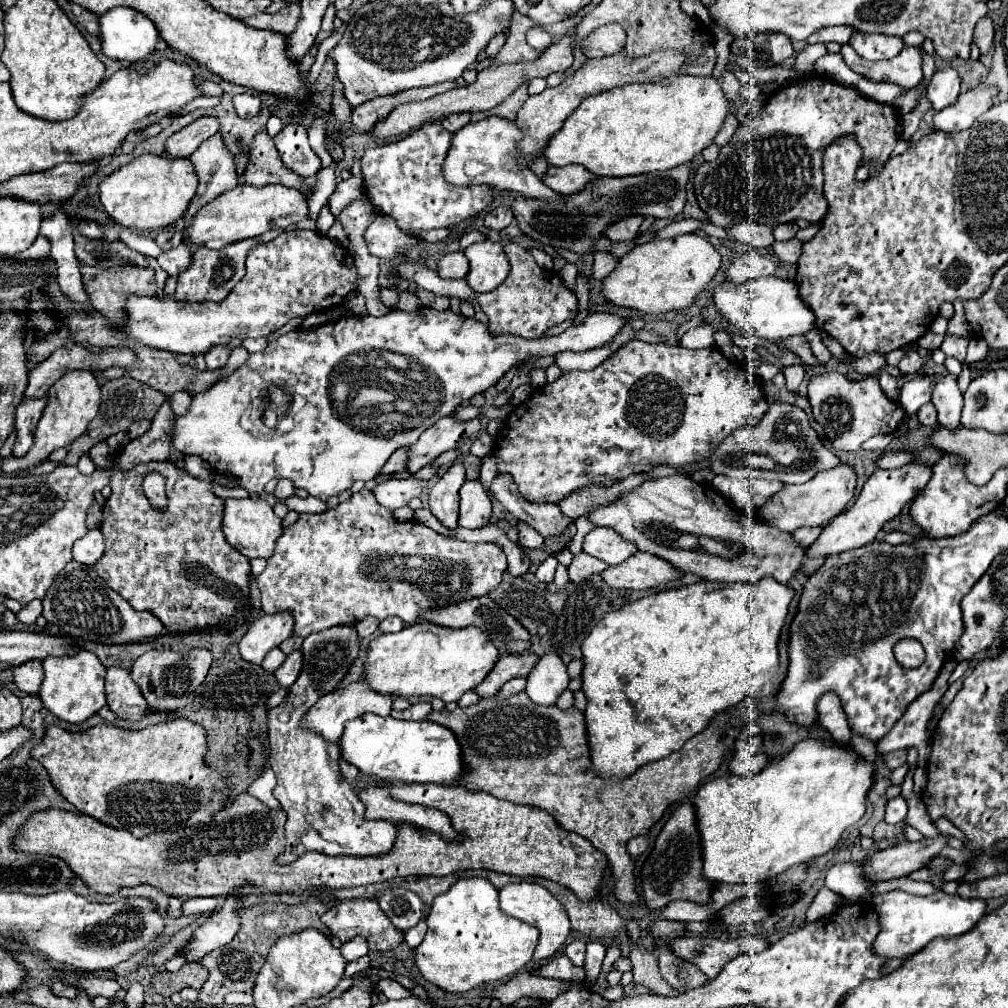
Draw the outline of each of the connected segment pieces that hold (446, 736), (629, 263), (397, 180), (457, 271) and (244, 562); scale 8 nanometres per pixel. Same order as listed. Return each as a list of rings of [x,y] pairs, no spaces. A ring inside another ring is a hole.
[[[365,713],[347,723],[341,737],[341,757],[359,767],[363,775],[373,775],[391,783],[439,783],[461,785],[469,773],[455,733],[433,721],[401,721]]]
[[[687,233],[673,239],[651,241],[631,249],[613,273],[603,281],[605,297],[619,305],[643,313],[667,313],[671,309],[685,309],[705,289],[721,267],[721,255],[701,235]]]
[[[429,123],[409,137],[367,149],[361,157],[365,195],[385,215],[391,215],[405,233],[451,227],[485,211],[493,201],[491,187],[455,187],[445,183],[441,165],[451,143],[451,133],[441,123]]]
[[[463,251],[447,253],[437,263],[437,273],[443,279],[461,279],[467,275],[467,271],[469,271],[469,261],[463,255]]]
[[[151,461],[151,463],[145,463],[145,465],[139,465],[139,467],[133,467],[131,471],[121,471],[117,465],[113,469],[113,475],[111,475],[111,497],[107,499],[105,507],[103,507],[103,523],[101,523],[101,533],[105,537],[105,553],[103,557],[95,563],[95,571],[97,575],[113,589],[117,591],[123,599],[129,601],[129,605],[137,611],[151,611],[153,615],[157,615],[161,619],[161,623],[165,625],[165,629],[169,633],[189,633],[189,631],[201,631],[205,627],[215,627],[219,625],[223,619],[229,619],[237,613],[237,607],[239,605],[249,605],[249,591],[251,591],[251,565],[249,565],[249,559],[239,555],[239,551],[235,551],[235,547],[231,547],[225,539],[223,539],[223,533],[221,533],[221,517],[223,517],[223,499],[219,499],[217,495],[213,495],[211,491],[211,483],[209,481],[203,481],[203,479],[197,479],[193,475],[189,475],[185,469],[179,469],[175,467],[171,461]],[[149,471],[157,471],[161,473],[165,479],[167,479],[167,509],[165,511],[159,511],[155,507],[151,507],[149,499],[145,497],[143,493],[143,477],[149,473]]]

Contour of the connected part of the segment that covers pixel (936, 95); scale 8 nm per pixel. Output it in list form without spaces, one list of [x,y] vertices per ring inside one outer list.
[[[955,69],[937,71],[931,77],[929,89],[927,89],[927,97],[933,103],[933,111],[951,107],[959,97],[959,85],[961,85],[961,79]]]

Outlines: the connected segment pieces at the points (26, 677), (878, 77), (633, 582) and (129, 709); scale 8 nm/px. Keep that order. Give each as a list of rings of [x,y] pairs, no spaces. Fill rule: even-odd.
[[[31,659],[23,665],[17,665],[13,669],[15,673],[15,683],[19,687],[19,691],[23,693],[37,693],[41,683],[43,683],[43,667],[37,659]]]
[[[849,45],[841,47],[841,55],[849,69],[873,81],[887,81],[905,89],[913,89],[923,79],[921,47],[903,47],[903,51],[897,57],[885,61],[865,61],[863,57],[855,55],[855,51]]]
[[[647,553],[631,555],[627,561],[607,567],[601,573],[601,579],[613,589],[649,589],[679,577],[681,571],[675,571],[667,561]]]
[[[107,667],[105,693],[107,693],[107,705],[117,717],[137,721],[143,715],[147,715],[147,701],[143,699],[129,671],[119,667]]]

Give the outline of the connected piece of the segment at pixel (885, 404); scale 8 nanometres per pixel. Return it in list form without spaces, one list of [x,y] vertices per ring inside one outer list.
[[[837,371],[821,373],[811,377],[807,399],[811,403],[815,421],[823,427],[827,439],[837,451],[857,451],[867,439],[893,433],[905,415],[901,405],[891,401],[881,391],[877,377],[847,379]]]

